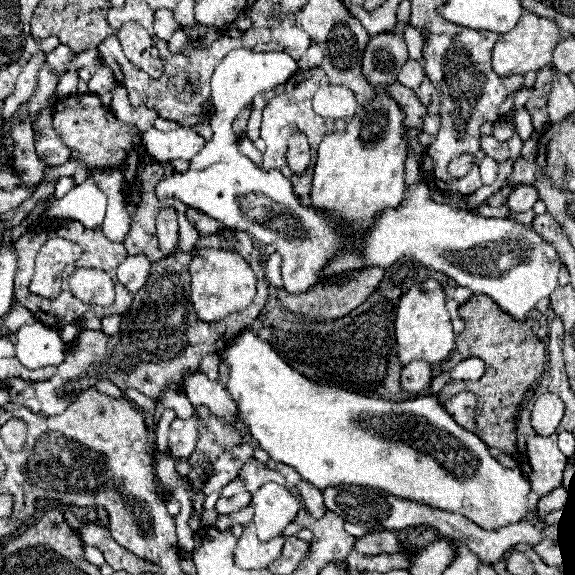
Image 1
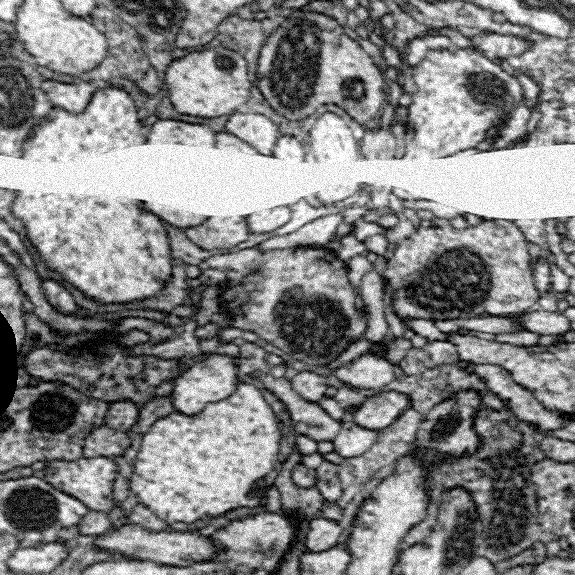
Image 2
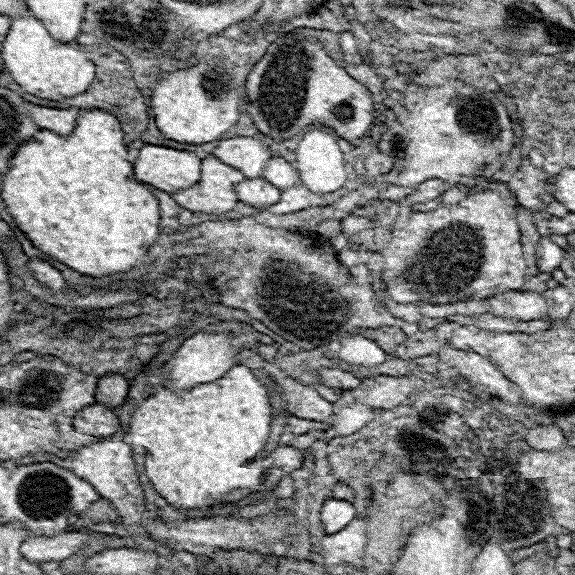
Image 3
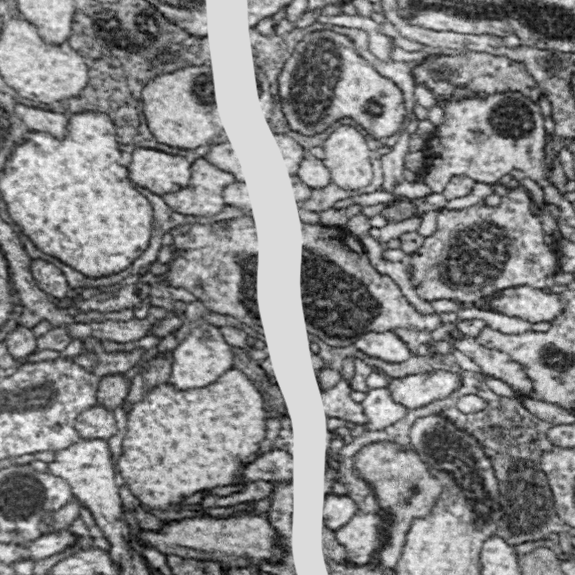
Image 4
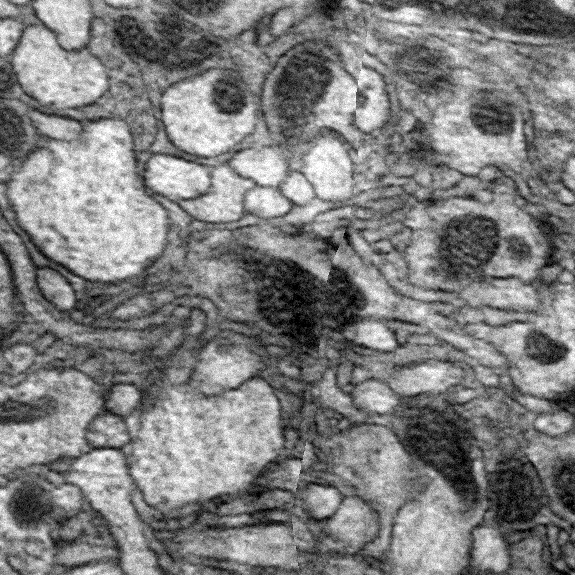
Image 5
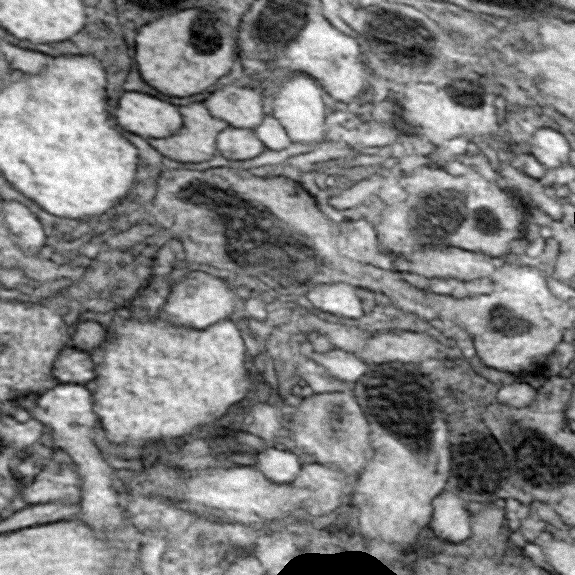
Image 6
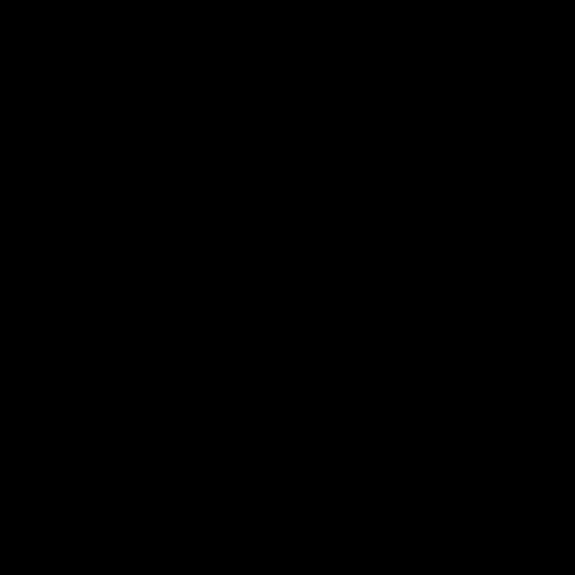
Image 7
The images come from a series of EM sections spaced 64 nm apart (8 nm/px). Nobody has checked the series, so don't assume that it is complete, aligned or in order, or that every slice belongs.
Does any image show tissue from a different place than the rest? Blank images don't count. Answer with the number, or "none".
1

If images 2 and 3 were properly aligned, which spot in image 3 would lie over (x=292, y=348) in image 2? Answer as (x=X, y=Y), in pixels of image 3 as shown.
(x=281, y=328)

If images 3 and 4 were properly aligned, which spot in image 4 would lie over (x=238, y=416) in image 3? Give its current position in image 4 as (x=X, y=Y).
(x=232, y=420)

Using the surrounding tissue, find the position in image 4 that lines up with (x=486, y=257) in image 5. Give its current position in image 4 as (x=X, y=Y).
(x=497, y=266)

